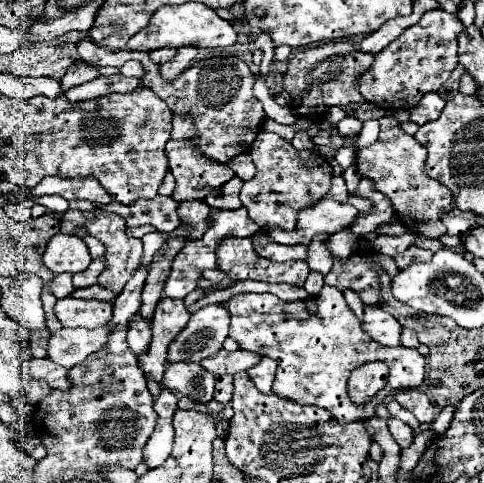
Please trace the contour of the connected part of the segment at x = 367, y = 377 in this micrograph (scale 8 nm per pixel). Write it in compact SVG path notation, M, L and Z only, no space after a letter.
M366 363L352 371L347 383L348 394L354 403L364 406L386 385L386 379L388 367L384 367L384 363Z

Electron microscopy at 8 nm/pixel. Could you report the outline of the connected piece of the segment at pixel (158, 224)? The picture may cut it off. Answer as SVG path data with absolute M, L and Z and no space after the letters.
M156 195L154 199L138 199L138 203L132 203L130 207L112 201L110 205L104 207L104 211L122 215L128 221L128 227L148 223L148 225L154 225L162 233L170 233L180 223L176 207L178 203L172 197Z

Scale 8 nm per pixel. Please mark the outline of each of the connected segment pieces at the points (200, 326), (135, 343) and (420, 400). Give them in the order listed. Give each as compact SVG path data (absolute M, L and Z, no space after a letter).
M208 305L196 311L188 325L168 347L168 363L200 363L222 349L228 337L230 313L222 305Z
M138 317L138 319L130 319L130 327L128 327L128 345L136 355L142 355L148 349L148 343L152 339L152 331L150 325Z
M414 389L414 391L398 391L396 393L396 401L404 409L412 411L420 423L432 423L436 419L434 403L418 389Z

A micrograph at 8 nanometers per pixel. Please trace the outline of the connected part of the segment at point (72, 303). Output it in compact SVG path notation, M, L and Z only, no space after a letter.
M64 297L56 303L54 315L62 323L62 327L86 327L96 329L110 321L112 303L106 301L88 301L88 299L74 299Z

